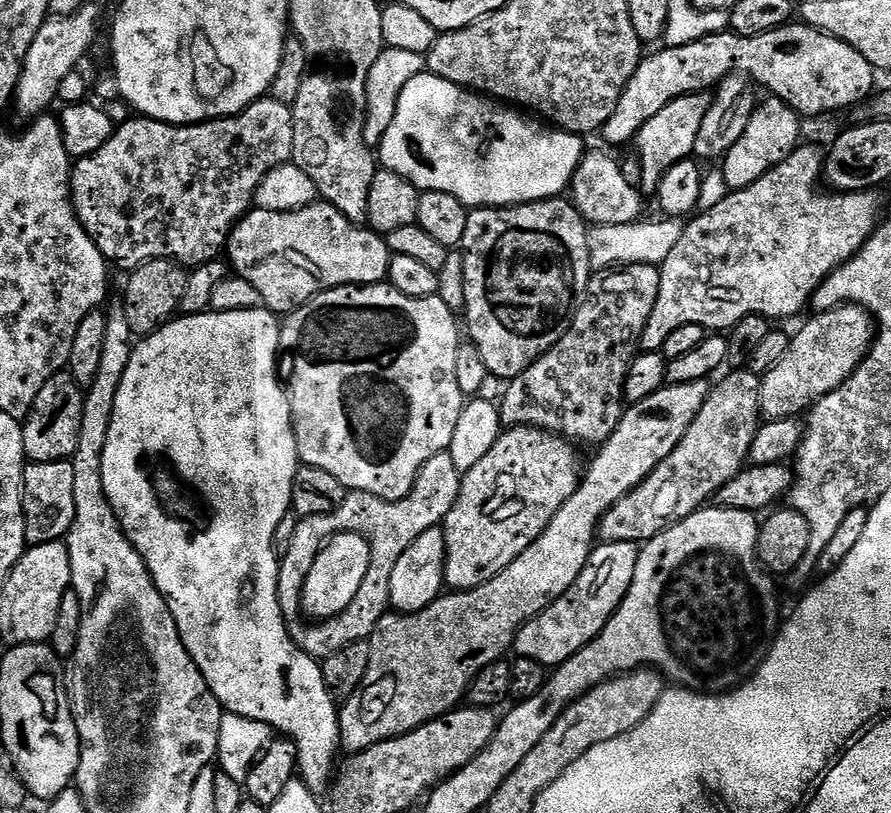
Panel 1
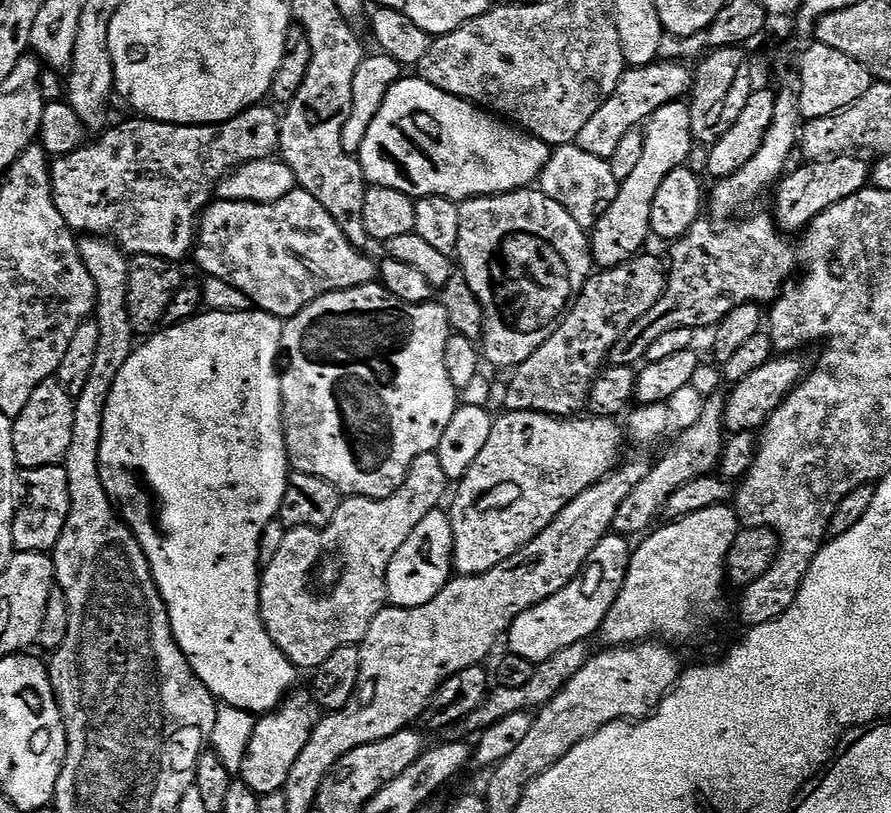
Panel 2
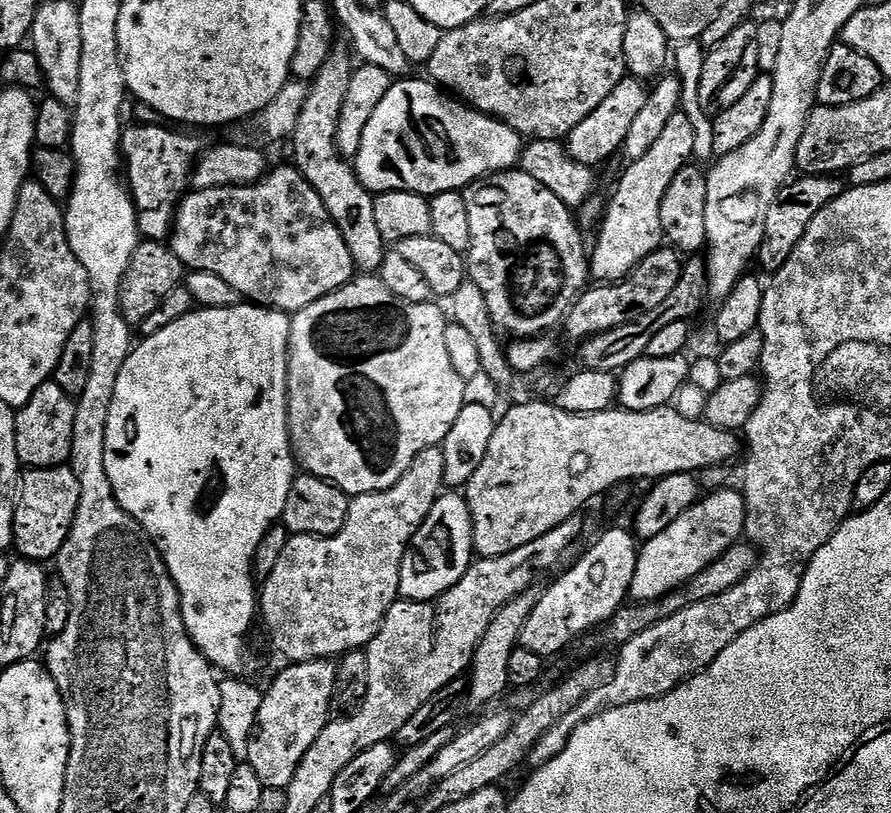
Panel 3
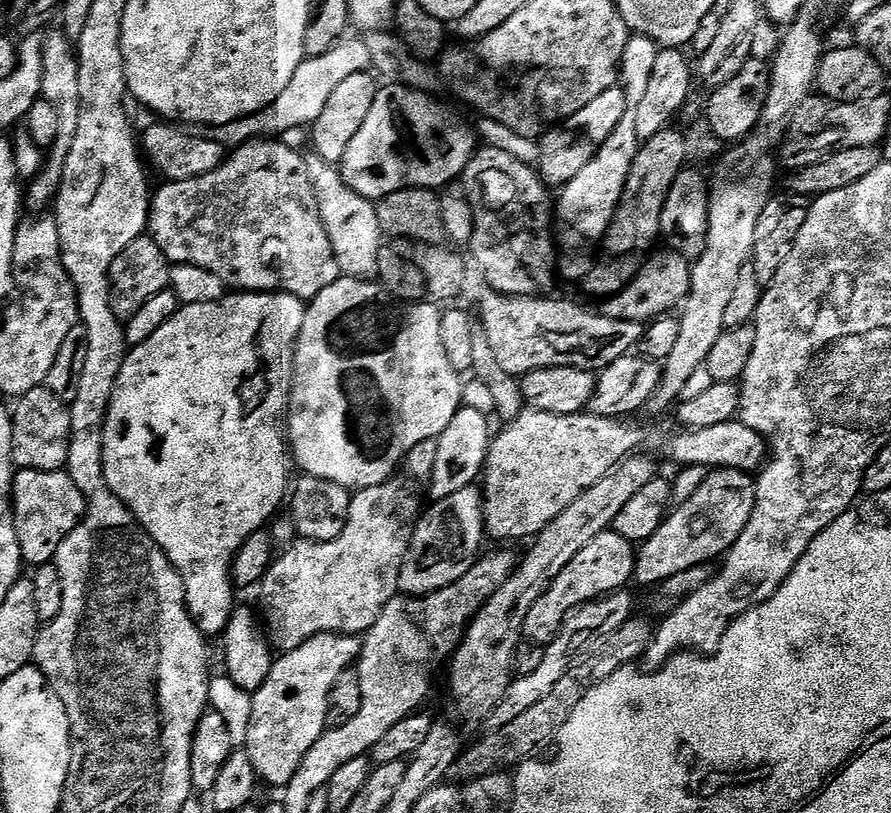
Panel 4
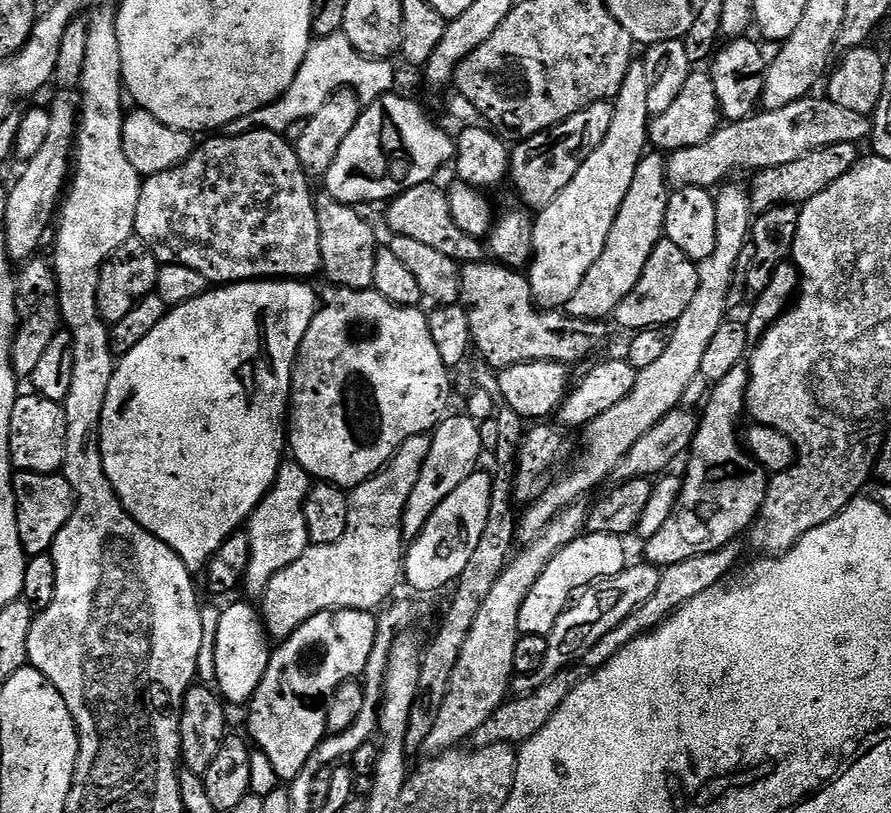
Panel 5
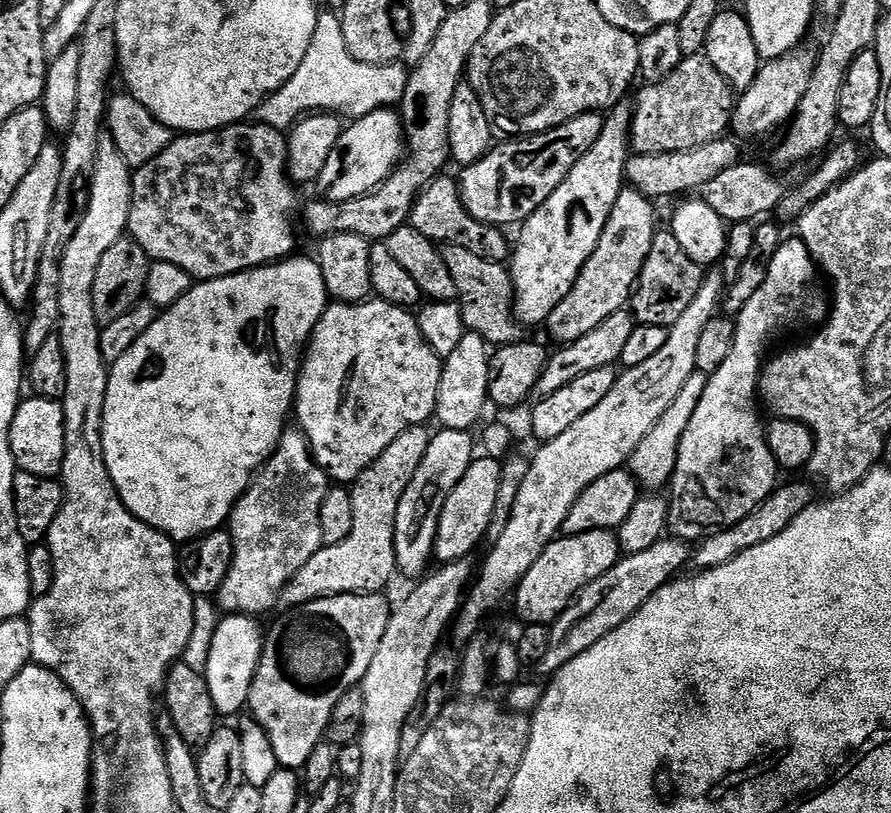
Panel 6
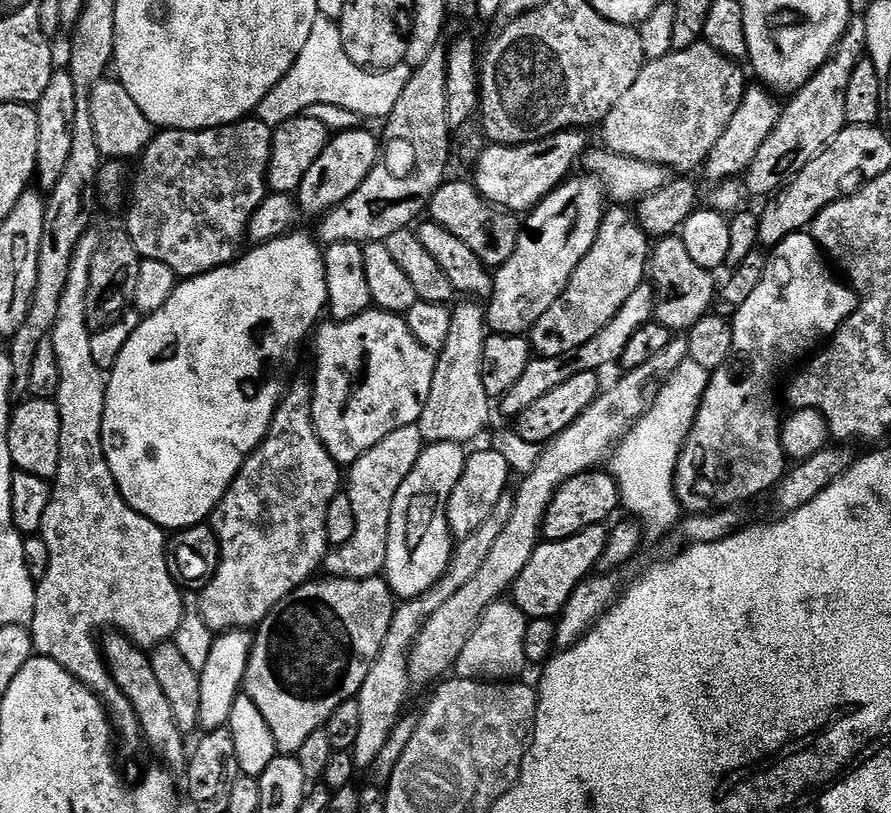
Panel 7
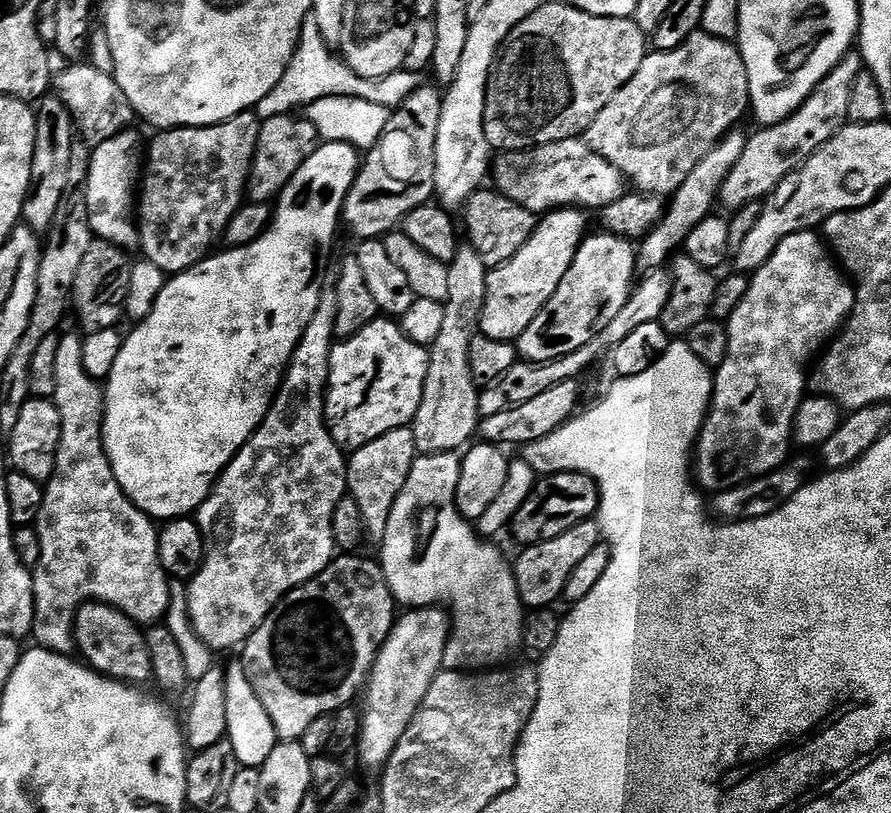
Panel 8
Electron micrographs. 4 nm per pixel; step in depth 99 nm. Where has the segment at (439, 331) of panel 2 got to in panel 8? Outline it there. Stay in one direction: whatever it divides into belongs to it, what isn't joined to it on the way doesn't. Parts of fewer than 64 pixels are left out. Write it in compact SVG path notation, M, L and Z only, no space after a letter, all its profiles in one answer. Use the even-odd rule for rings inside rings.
M378 318L358 334L333 343L328 367L328 390L324 393L324 421L339 448L349 453L358 451L366 442L390 434L390 430L407 428L418 414L422 390L426 386L429 349L418 342L410 342L392 318Z

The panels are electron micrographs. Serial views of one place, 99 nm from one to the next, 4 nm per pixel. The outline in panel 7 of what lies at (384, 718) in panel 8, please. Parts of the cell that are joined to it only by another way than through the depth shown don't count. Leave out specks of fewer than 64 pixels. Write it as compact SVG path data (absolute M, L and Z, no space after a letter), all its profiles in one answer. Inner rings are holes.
M673 338L666 350L662 350L662 354L655 358L650 358L646 366L624 372L613 388L605 387L596 401L569 428L548 441L536 459L536 465L521 479L524 481L521 482L520 489L515 489L514 510L503 527L502 534L491 547L485 564L478 569L478 574L474 574L474 578L470 578L470 582L466 582L466 586L462 586L462 590L458 590L458 594L454 594L454 598L449 598L434 614L430 614L430 618L422 626L412 653L408 656L408 679L413 685L435 685L455 669L458 654L462 654L466 642L470 642L470 634L474 634L484 611L501 599L511 589L518 574L526 570L530 554L534 554L537 544L541 543L540 523L543 522L546 506L550 506L556 491L570 478L599 469L603 465L600 463L603 460L605 463L611 457L616 445L652 405L652 399L660 391L660 385L687 359L687 339Z

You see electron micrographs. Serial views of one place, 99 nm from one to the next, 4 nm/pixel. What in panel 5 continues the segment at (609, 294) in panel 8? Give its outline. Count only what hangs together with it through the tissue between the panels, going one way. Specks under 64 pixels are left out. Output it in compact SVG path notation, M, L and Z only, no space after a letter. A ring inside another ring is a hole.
M649 151L638 162L638 170L634 170L634 182L630 182L630 190L626 190L626 198L622 198L618 218L614 218L614 226L610 226L610 234L602 254L598 254L598 262L590 266L586 278L582 278L582 286L578 286L574 298L570 298L566 306L568 315L583 320L607 321L622 298L638 286L638 278L642 278L642 270L646 270L646 262L650 262L654 246L664 236L669 195L665 157L659 151Z

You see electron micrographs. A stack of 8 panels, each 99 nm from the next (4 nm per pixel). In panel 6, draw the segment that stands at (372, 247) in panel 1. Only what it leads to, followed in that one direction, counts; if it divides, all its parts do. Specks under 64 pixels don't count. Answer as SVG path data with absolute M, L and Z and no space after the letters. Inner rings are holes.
M241 122L229 124L226 128L216 128L213 132L189 132L180 134L172 143L162 150L160 156L154 157L149 164L132 172L132 197L130 198L130 218L128 219L127 235L146 250L148 259L155 262L170 262L186 274L190 274L193 281L203 282L234 276L239 272L249 272L252 268L262 268L265 264L274 264L287 260L296 248L296 232L292 229L292 211L296 208L296 192L291 180L288 179L288 142L285 133L279 128L271 128L259 122Z

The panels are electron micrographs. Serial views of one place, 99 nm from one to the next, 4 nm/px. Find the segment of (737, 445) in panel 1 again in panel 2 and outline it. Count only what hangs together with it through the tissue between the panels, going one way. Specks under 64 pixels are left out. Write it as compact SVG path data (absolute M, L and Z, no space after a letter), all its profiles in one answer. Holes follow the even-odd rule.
M720 398L709 399L705 404L708 405L697 418L696 425L681 434L676 449L665 458L664 465L661 468L653 467L649 471L646 486L636 488L634 494L630 494L628 501L620 507L620 514L612 523L619 535L633 538L647 533L653 527L652 519L661 515L664 505L676 490L694 478L713 475L719 469L726 445L726 404Z

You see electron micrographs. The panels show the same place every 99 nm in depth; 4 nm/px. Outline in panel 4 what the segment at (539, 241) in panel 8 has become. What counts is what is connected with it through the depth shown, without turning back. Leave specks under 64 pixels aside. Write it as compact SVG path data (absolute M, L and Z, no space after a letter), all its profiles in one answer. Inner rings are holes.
M629 35L626 42L626 50L622 54L620 63L622 65L622 87L626 94L626 102L628 109L622 118L622 122L618 122L618 126L614 126L614 134L610 134L610 138L606 138L606 142L602 146L602 150L598 150L598 154L594 154L594 158L582 170L582 174L578 174L559 189L560 200L555 205L554 212L558 217L558 224L564 229L559 229L558 240L562 245L562 255L558 260L558 272L561 277L564 276L568 280L583 281L588 275L588 271L592 268L594 257L592 257L592 247L596 243L603 241L608 234L608 227L612 225L612 220L616 217L616 210L620 206L620 199L624 197L624 189L628 187L630 181L628 175L634 166L634 158L640 152L642 141L637 133L637 117L638 110L636 107L645 97L646 86L650 85L650 74L653 73L654 62L657 61L661 49L650 38L645 36Z

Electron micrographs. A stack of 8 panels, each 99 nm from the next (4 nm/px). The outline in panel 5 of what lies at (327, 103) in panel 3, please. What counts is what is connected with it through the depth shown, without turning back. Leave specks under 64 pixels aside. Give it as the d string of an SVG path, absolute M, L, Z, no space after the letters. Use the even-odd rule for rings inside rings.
M316 196L322 276L329 280L329 285L362 292L371 289L374 282L374 258L378 243L375 230L356 212L359 211L353 205L338 202L333 196Z

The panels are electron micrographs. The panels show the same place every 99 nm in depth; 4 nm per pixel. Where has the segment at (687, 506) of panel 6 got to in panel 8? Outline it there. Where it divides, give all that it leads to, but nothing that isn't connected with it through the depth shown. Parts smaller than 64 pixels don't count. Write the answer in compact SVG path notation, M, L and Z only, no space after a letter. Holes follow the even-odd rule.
M809 230L799 232L793 236L787 236L778 246L778 250L774 250L774 254L769 260L751 277L746 298L733 310L732 315L728 317L726 321L728 325L728 353L724 361L720 363L719 368L715 369L712 403L707 416L704 417L704 426L700 430L700 438L697 440L694 449L694 480L705 493L707 493L706 491L708 491L708 494L724 492L728 488L744 484L747 480L752 479L753 476L764 476L767 472L773 472L776 468L781 468L789 459L788 444L791 445L793 443L792 423L794 422L794 414L798 410L798 406L803 402L806 389L810 384L808 359L812 355L815 357L841 331L842 325L852 315L852 308L856 304L855 287L849 283L845 273L837 267L834 260L834 265L832 265L831 259L833 260L833 257L830 255L825 241L815 231Z

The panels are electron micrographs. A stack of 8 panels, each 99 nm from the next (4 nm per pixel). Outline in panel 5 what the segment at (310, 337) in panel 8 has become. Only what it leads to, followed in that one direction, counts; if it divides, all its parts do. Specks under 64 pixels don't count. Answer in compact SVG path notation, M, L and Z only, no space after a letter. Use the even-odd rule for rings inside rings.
M295 462L281 463L272 489L265 494L264 501L255 508L246 525L250 538L250 566L242 585L243 591L248 591L255 598L263 597L274 576L304 556L310 546L304 504L313 487L313 477L303 466Z

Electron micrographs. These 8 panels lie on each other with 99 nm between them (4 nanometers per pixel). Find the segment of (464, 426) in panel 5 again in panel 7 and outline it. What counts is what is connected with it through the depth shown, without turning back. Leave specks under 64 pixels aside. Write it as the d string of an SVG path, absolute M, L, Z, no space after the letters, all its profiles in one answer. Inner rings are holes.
M428 444L418 462L414 462L414 470L406 474L406 482L398 486L398 494L394 494L394 510L390 510L390 538L386 546L386 566L382 576L387 580L393 597L401 601L413 600L415 596L426 594L443 578L452 557L454 537L448 529L448 495L458 486L458 478L462 478L466 448L462 444Z

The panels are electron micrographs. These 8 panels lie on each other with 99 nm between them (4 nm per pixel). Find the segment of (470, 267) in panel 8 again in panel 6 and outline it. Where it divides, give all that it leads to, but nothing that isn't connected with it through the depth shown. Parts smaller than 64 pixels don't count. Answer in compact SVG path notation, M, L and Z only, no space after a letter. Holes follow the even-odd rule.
M465 331L462 342L458 342L454 354L447 356L440 369L435 419L440 420L441 429L453 428L459 432L466 432L475 429L476 423L481 423L480 415L484 412L484 404L489 403L489 363L489 345L485 344L478 334Z

